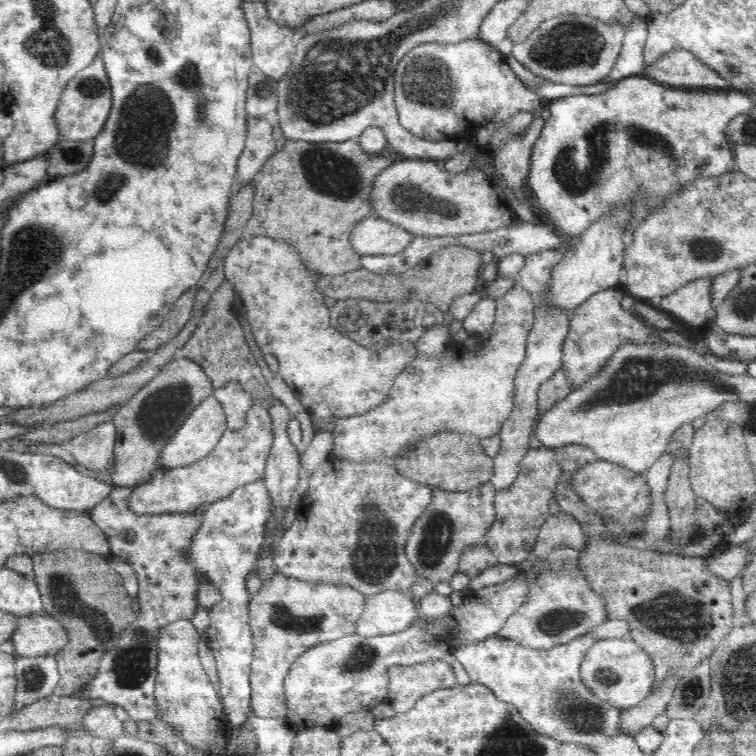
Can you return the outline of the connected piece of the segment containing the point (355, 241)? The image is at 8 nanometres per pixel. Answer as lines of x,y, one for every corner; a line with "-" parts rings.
376,216
363,218
350,235
350,245
360,257
394,255
410,245
415,236
397,224

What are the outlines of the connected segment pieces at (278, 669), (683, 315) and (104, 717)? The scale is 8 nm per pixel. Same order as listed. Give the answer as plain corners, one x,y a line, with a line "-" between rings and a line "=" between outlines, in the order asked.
276,573
251,598
249,625
253,634
251,712
260,718
284,719
287,714
284,680
296,658
312,646
356,632
367,595
346,584
310,583
=
701,279
686,284
677,292
662,297
658,310
678,322
682,320
690,326
703,326
713,312
712,279
=
104,703
92,707
82,718
85,730
97,738
110,738
112,740
125,736
124,724
115,713
115,706

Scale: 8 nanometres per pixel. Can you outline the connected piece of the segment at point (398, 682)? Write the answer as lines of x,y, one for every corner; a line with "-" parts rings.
441,659
410,666
392,666
388,672
387,698
397,713
405,713
426,694
456,684
454,669

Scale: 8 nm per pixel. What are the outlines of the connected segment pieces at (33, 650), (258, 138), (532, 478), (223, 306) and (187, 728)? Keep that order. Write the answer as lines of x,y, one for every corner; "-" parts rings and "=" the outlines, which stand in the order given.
40,612
29,617
18,617
11,640
15,658
36,658
55,655
68,642
68,635
57,620
45,612
=
249,118
247,122
247,139
244,150
237,160
237,171
231,198
244,186
248,186
258,178
266,161
276,153
276,141
273,137
273,127
265,118
=
548,447
531,448
519,464
514,484
506,490
498,490
494,498
495,522
487,531
486,546
497,556
500,564
516,566
529,561
531,551
542,526
547,522
550,498
555,494
556,480
562,473
556,450
=
226,281
212,294
212,298
205,304
205,314
202,323
193,331
188,342
176,351
175,358
189,358
198,363
202,370
210,376
214,389
226,386
233,381
238,381
244,391
250,396
260,398
267,403
269,409
274,400
272,390
268,387
260,366
256,363
254,355
250,351
239,318
233,311
234,288
=
180,619
166,625
157,637
154,700
160,720
174,728
187,744
206,750
208,746
214,746
218,734
226,734
230,726
218,694
200,663
197,653
200,644
198,631
192,621

